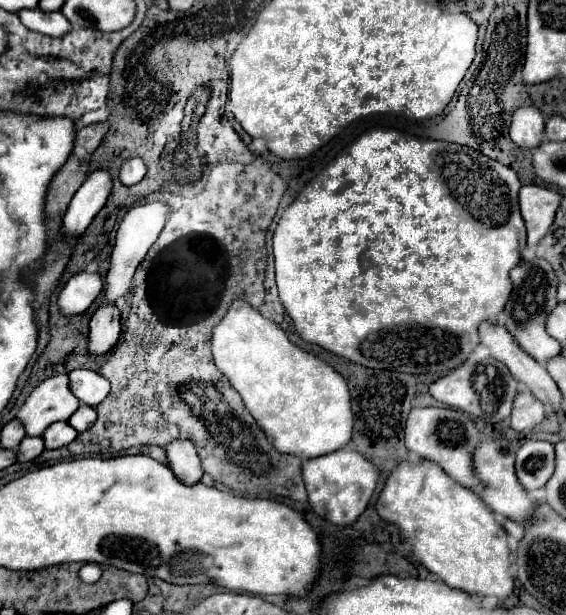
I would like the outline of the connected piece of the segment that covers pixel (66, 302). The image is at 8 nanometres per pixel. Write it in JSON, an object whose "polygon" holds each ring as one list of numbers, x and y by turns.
{"polygon":[[82,271,82,273,72,275,70,281,64,285,64,289,60,291,60,297,58,297,60,311,64,315,84,313,100,295,102,287,104,287,104,281,100,273]]}

